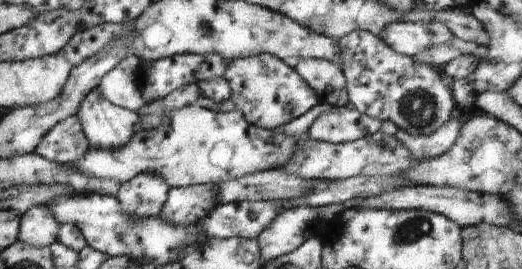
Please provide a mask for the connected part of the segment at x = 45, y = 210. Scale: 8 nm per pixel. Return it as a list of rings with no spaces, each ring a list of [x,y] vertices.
[[[38,205],[22,217],[19,240],[35,247],[51,247],[57,241],[59,226],[50,206]]]

